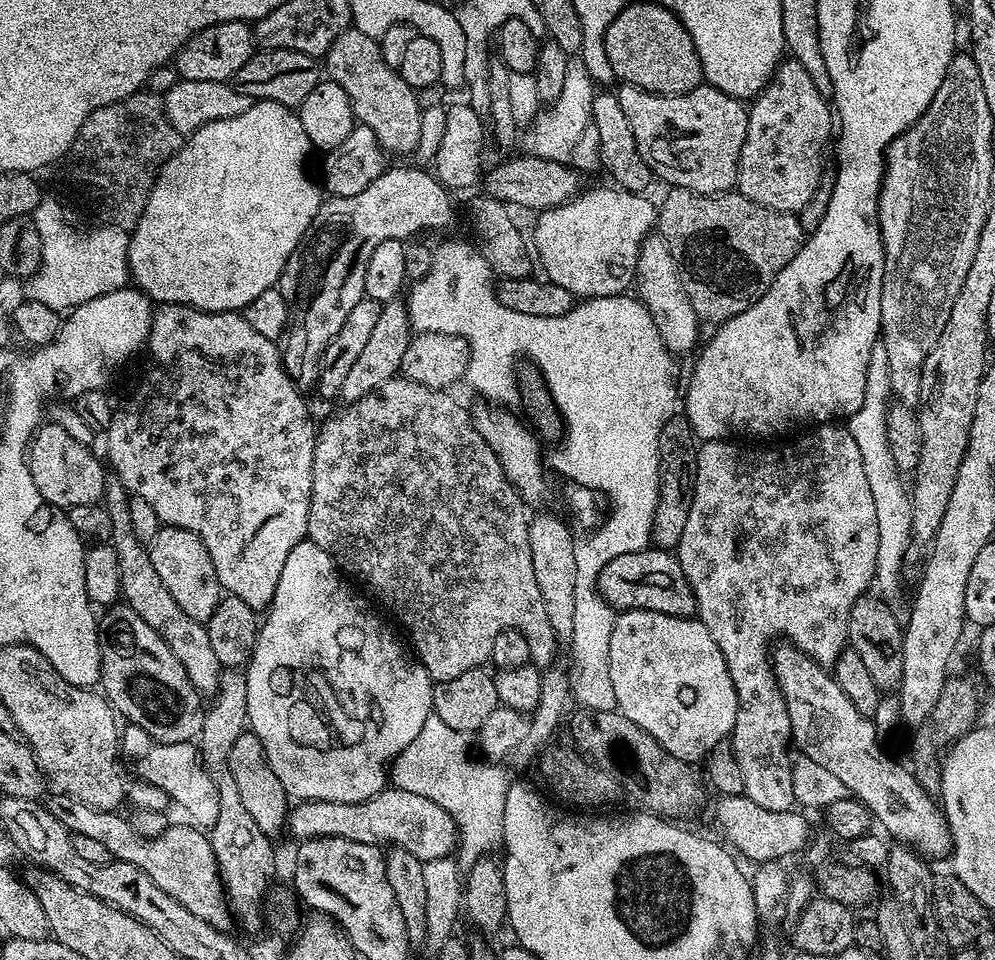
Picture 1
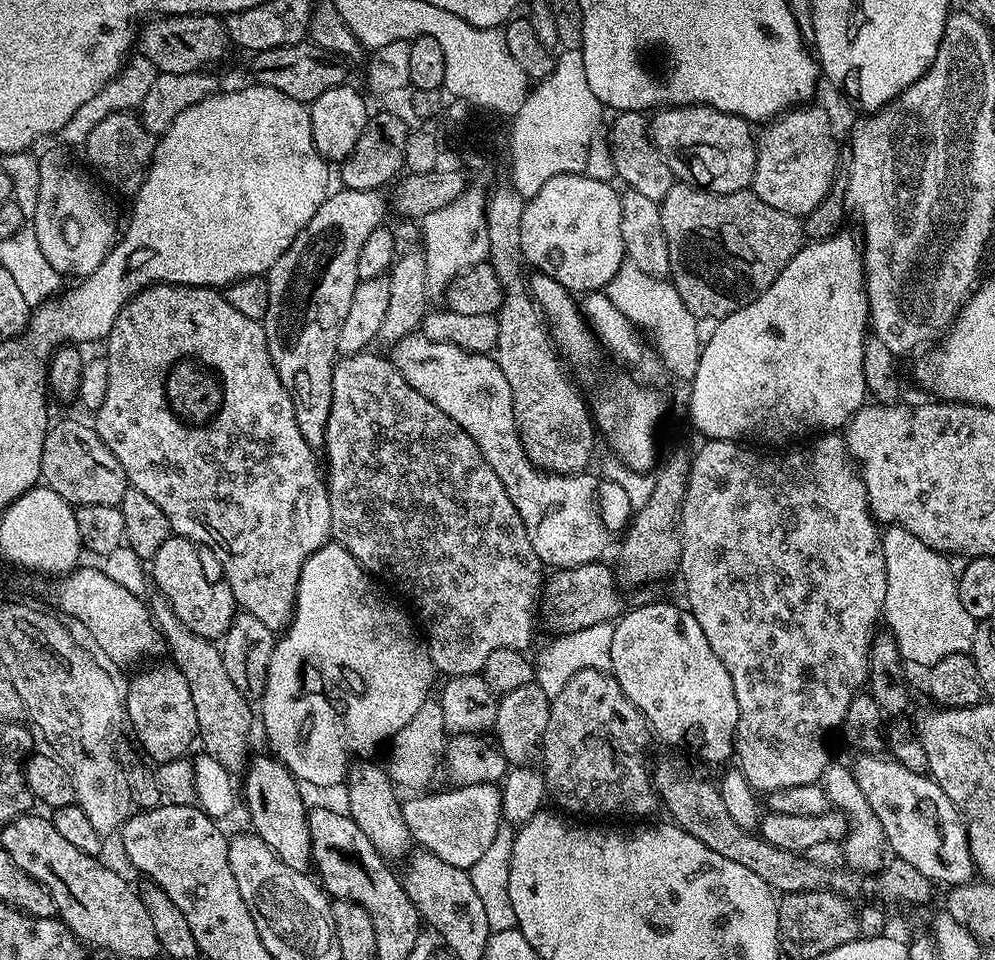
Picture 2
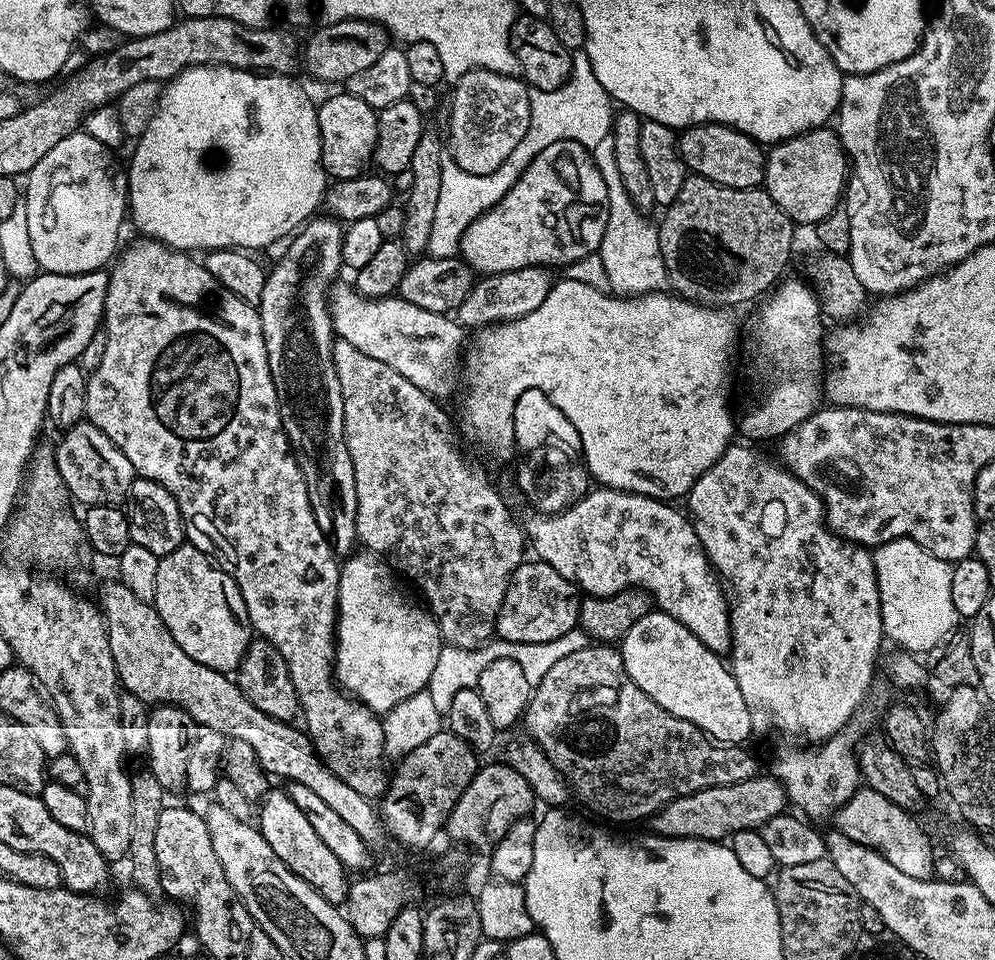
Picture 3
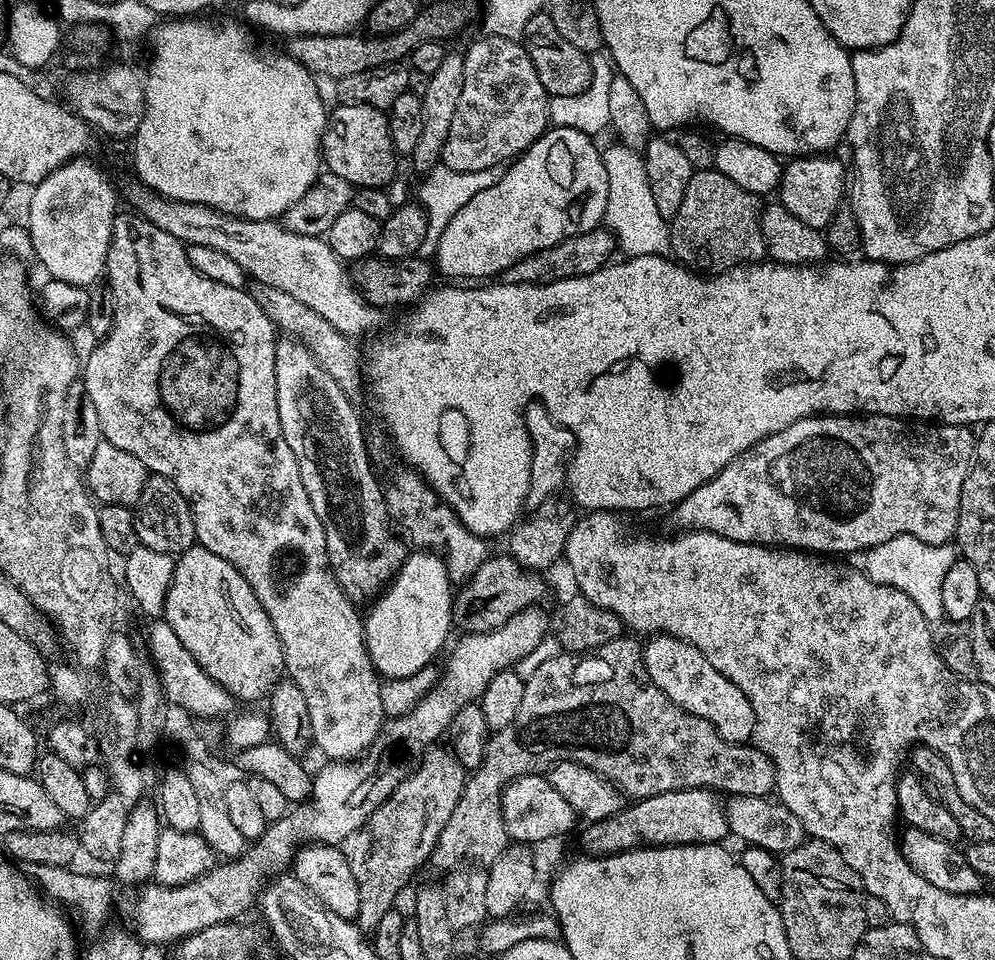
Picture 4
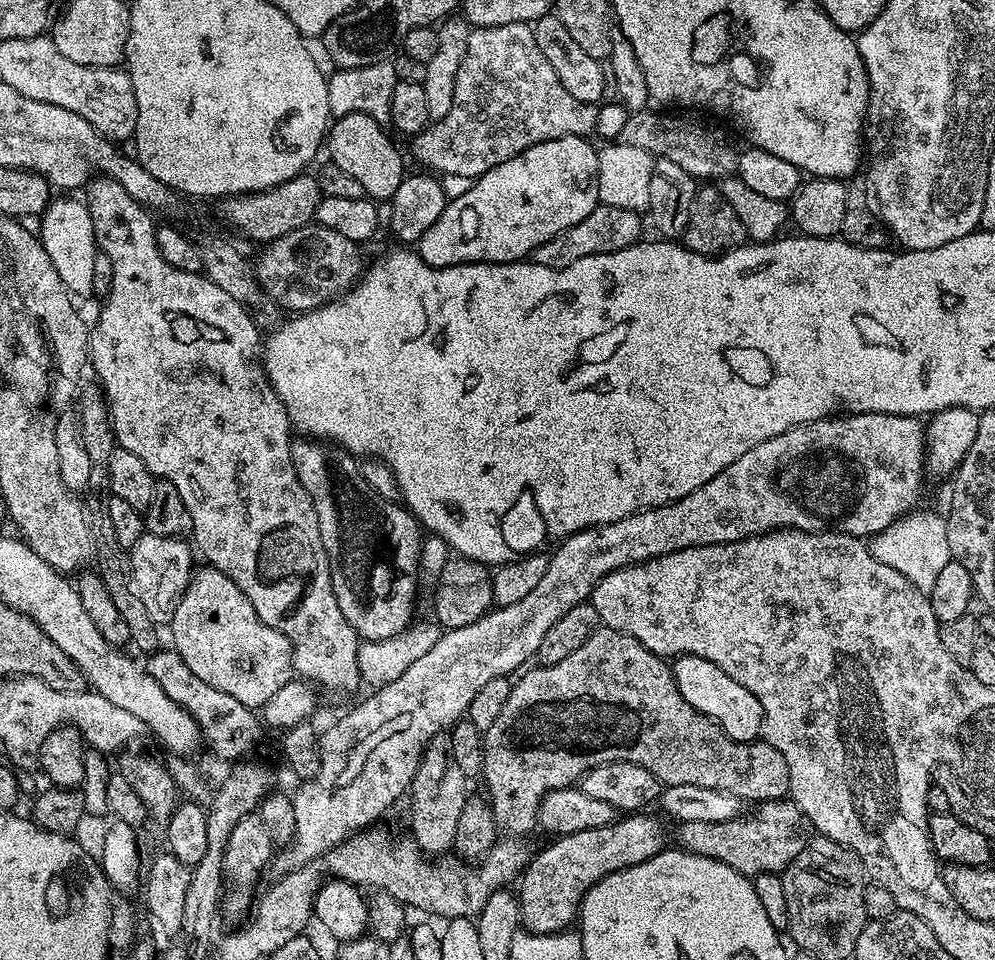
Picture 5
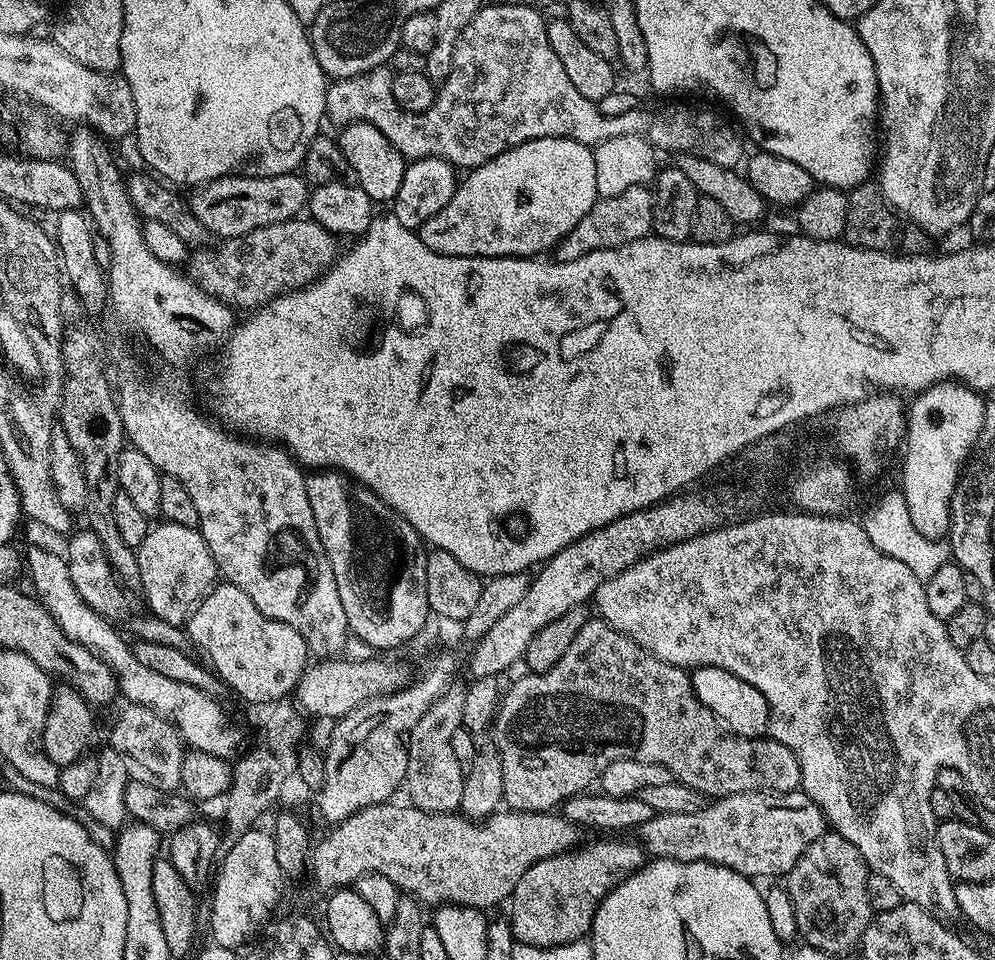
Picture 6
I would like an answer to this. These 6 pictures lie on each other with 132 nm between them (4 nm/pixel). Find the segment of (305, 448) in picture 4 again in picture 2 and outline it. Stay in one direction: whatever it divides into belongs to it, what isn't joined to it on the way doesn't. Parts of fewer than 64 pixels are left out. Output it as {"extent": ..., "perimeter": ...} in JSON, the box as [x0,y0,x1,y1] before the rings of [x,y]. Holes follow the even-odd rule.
{"extent":[262,188,386,450],"perimeter":[[[349,188],[339,191],[333,191],[325,198],[322,206],[318,206],[318,214],[314,214],[314,218],[310,218],[310,222],[298,234],[298,238],[294,238],[294,242],[288,247],[286,254],[282,254],[282,258],[278,258],[278,262],[274,262],[274,266],[266,273],[268,289],[270,290],[270,306],[266,310],[262,323],[268,349],[270,350],[270,358],[274,362],[274,370],[278,370],[278,378],[282,382],[282,386],[287,390],[294,402],[294,418],[298,418],[298,430],[302,430],[302,438],[306,438],[306,442],[314,450],[323,449],[324,439],[326,438],[326,422],[330,418],[330,410],[332,409],[332,375],[338,359],[336,351],[338,330],[342,330],[342,322],[346,322],[346,313],[350,310],[350,298],[354,298],[354,290],[358,283],[356,279],[358,250],[362,250],[362,245],[366,243],[366,238],[370,238],[372,231],[385,223],[384,204],[386,208],[386,200],[385,197],[384,200],[380,197],[381,193],[379,191],[350,190]]]}

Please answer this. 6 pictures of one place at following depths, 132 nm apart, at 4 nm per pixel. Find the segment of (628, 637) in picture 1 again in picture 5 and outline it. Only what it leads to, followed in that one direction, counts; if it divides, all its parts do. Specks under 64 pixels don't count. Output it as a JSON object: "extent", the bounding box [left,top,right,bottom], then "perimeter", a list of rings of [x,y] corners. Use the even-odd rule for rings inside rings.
{"extent":[671,656,764,744],"perimeter":[[[677,656],[671,669],[682,698],[686,698],[694,710],[710,717],[731,740],[750,744],[761,735],[764,711],[758,698],[754,698],[746,686],[738,686],[738,682],[734,682],[726,670],[718,670],[714,662],[706,662],[706,658],[697,656]]]}

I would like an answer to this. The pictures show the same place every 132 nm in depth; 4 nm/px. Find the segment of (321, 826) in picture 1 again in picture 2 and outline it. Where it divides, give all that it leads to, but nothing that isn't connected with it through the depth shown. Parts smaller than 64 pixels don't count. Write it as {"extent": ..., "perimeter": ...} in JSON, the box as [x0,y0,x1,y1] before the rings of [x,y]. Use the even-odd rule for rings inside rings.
{"extent":[402,784,502,870],"perimeter":[[[461,784],[449,787],[449,792],[429,791],[427,794],[416,794],[413,800],[405,799],[402,807],[406,826],[410,830],[413,841],[423,851],[433,852],[442,862],[450,862],[450,866],[458,866],[465,870],[474,866],[482,854],[486,854],[486,849],[490,842],[494,842],[494,834],[502,827],[502,798],[500,788],[496,784]]]}

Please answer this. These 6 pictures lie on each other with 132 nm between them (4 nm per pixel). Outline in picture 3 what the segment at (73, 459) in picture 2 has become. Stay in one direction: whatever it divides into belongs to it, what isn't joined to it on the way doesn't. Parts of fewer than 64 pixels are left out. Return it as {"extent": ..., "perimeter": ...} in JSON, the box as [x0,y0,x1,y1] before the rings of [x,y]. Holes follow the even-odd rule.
{"extent":[54,422,137,506],"perimeter":[[[81,422],[63,433],[60,445],[55,445],[54,455],[58,474],[62,474],[62,482],[68,488],[69,497],[80,506],[94,504],[123,505],[128,499],[128,491],[137,474],[132,469],[130,458],[98,430],[98,426]]]}

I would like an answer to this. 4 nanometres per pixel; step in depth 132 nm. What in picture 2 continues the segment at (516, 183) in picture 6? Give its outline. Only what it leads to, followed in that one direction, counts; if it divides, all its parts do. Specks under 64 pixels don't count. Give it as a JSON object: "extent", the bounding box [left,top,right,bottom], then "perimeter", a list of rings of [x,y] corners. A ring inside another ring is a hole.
{"extent":[522,172,626,294],"perimeter":[[[571,172],[570,174],[558,174],[554,178],[550,178],[550,182],[546,182],[546,186],[542,186],[542,190],[538,190],[538,194],[527,197],[524,205],[524,213],[522,214],[522,254],[527,263],[532,263],[542,275],[551,283],[560,285],[561,289],[567,290],[572,294],[587,294],[589,292],[599,292],[607,289],[608,283],[614,278],[614,274],[618,274],[618,270],[626,262],[624,254],[624,243],[622,242],[622,210],[620,209],[620,192],[612,189],[613,185],[606,180],[595,180],[589,176],[585,176],[579,172]]]}

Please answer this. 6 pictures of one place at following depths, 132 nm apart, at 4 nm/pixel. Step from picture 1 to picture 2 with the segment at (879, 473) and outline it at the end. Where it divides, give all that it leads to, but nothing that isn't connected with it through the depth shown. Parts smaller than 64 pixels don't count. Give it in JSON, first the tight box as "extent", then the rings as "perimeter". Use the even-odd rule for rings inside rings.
{"extent":[882,526,978,670],"perimeter":[[[895,526],[883,529],[882,550],[886,558],[886,602],[882,620],[887,631],[891,632],[898,642],[900,657],[909,665],[917,664],[921,670],[927,670],[950,654],[971,653],[978,622],[970,618],[962,602],[958,602],[958,576],[954,568],[952,572],[953,561],[945,553],[936,552],[930,546],[926,546],[926,542],[914,538],[910,530]]]}

